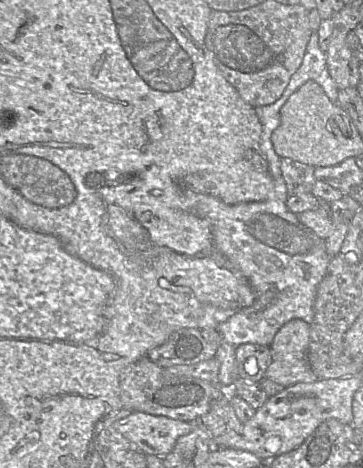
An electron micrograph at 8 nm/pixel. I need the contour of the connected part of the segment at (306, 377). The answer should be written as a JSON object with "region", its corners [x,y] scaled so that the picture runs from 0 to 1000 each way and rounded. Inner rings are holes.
{"region":[[[813,679],[782,692],[755,718],[747,748],[747,774],[730,806],[793,827],[818,818],[860,818],[873,810],[848,771],[854,703],[851,692],[832,682]]]}

